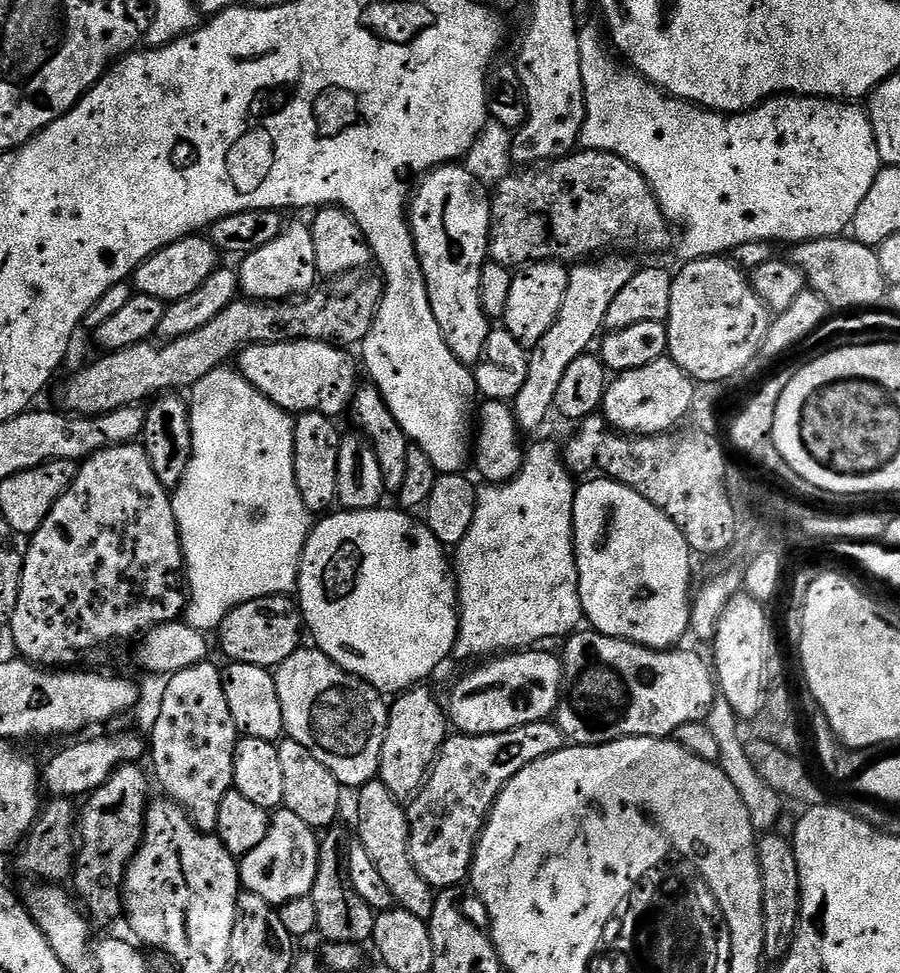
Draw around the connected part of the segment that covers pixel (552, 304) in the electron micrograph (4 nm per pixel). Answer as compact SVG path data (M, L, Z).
M538 260L523 265L513 275L502 324L523 348L531 350L542 338L542 334L546 334L546 330L554 326L558 310L562 310L562 298L566 298L568 274L569 269L561 261Z

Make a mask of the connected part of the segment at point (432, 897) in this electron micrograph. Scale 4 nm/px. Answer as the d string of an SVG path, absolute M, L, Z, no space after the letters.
M379 778L363 784L357 796L360 796L356 800L356 832L360 835L357 836L358 842L370 856L379 877L386 882L395 907L414 914L414 918L429 920L434 914L437 893L422 878L422 874L414 870L414 862L408 853L410 830L405 805L392 797Z

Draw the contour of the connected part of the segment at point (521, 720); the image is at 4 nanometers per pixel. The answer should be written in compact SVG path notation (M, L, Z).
M520 650L515 654L504 654L499 658L489 659L481 668L464 676L452 688L452 697L446 700L446 712L450 724L457 733L466 736L485 736L498 734L506 730L514 730L518 726L526 726L530 722L547 720L555 713L556 704L560 700L560 684L564 681L564 666L559 655L552 652L536 652L540 650Z

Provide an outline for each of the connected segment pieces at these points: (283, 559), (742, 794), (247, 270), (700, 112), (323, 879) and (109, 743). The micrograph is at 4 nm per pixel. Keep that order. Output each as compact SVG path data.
M232 366L215 368L202 378L190 390L190 411L192 414L192 457L190 466L186 466L186 474L182 482L171 493L172 509L176 524L180 528L180 545L184 551L184 570L188 590L188 607L185 608L183 619L205 634L212 634L219 629L220 623L242 602L254 602L254 598L267 596L286 596L297 591L300 582L300 559L308 536L314 523L313 513L309 512L306 502L302 502L302 494L298 494L298 482L294 478L294 430L296 425L293 417L278 407L270 398L266 398L239 370Z
M718 696L713 702L710 714L705 720L705 724L713 731L713 737L717 739L719 758L717 760L719 768L733 783L734 788L738 791L739 797L742 798L743 805L747 808L750 815L751 824L758 832L768 832L774 824L780 820L780 815L784 812L785 797L781 796L778 790L769 788L763 778L750 765L749 756L744 750L744 740L738 734L740 726L739 717L734 714L730 702Z
M285 223L274 242L262 246L262 250L254 250L239 261L238 275L241 293L249 300L284 302L292 297L307 296L317 287L318 281L311 227L307 223Z
M599 23L588 24L579 29L578 54L582 66L582 82L584 83L584 97L586 98L586 118L580 131L579 147L594 152L609 152L634 166L646 178L662 214L668 220L669 225L681 228L684 233L679 233L678 248L680 244L681 261L704 260L708 256L720 256L731 253L732 249L742 246L746 242L758 242L767 240L792 240L791 242L803 242L806 240L825 240L828 236L840 236L849 231L854 214L858 214L858 206L862 206L862 198L874 186L874 178L882 167L878 146L874 138L872 123L867 111L859 103L841 102L838 100L821 100L819 96L793 96L781 94L773 96L770 100L764 100L757 104L749 112L710 112L706 108L680 100L677 96L669 96L663 88L651 84L647 78L635 70L627 67L620 68L621 61L610 51L609 45L603 44L600 39L605 39L606 32Z
M330 828L319 841L319 862L312 887L311 898L317 911L317 933L322 934L323 941L338 941L364 944L372 936L375 911L358 896L349 879L347 854L352 842L351 835L340 828Z
M128 732L125 736L80 740L49 758L48 765L42 768L42 788L52 798L84 798L97 792L117 768L121 768L123 764L136 764L143 756L145 759L146 740L136 732Z

